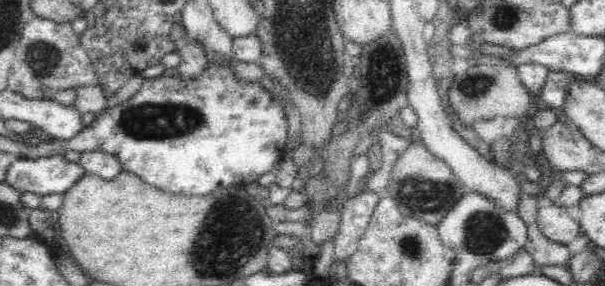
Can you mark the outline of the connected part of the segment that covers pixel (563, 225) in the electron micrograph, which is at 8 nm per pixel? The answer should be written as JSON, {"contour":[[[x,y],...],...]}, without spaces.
{"contour":[[[557,203],[539,210],[535,216],[540,232],[552,242],[569,245],[580,235],[580,224]]]}

